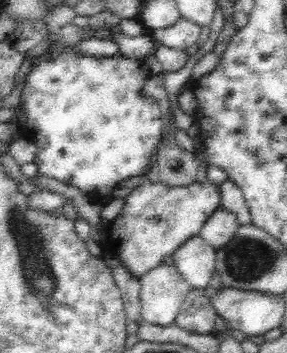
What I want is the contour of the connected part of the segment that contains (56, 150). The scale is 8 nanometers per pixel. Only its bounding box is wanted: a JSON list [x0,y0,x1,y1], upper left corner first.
[19,46,169,197]

